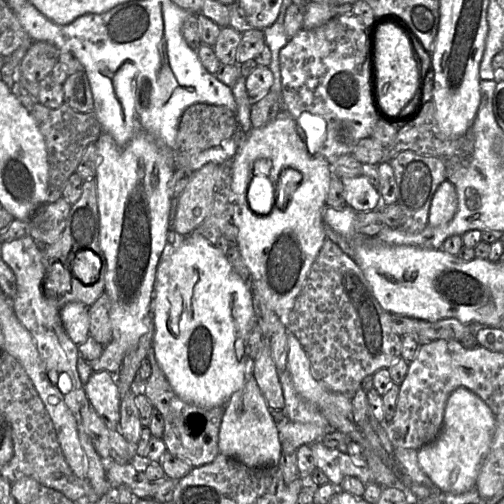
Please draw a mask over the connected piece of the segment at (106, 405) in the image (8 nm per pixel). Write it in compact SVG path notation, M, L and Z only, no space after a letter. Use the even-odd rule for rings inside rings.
M107 371L93 372L85 384L85 394L107 429L117 430L120 422L120 393L115 375Z

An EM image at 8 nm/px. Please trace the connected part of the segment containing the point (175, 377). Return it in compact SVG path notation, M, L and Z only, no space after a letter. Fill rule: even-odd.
M194 231L190 235L186 236L177 249L172 251L169 255L165 255L164 258L160 261L155 280L154 295L152 299L152 319L154 325L152 349L156 360L174 392L183 401L203 408L225 406L230 397L244 386L247 378L254 377L254 360L249 358L247 355L247 339L249 331L255 321L253 297L250 284L245 281L238 273L236 273L222 252L198 232Z

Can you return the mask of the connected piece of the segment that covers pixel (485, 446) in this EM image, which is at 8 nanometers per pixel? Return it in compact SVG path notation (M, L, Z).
M459 387L449 396L443 427L436 439L417 450L419 466L443 493L460 494L476 487L480 467L489 452L495 416L474 392Z

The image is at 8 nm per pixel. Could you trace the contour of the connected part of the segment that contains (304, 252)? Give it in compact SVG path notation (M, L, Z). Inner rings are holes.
M282 109L267 125L252 128L240 138L229 168L234 207L231 223L238 229L238 247L242 259L249 269L253 288L256 288L272 311L285 318L293 309L327 238L323 213L333 178L331 164L309 152L295 120ZM255 175L267 177L271 181L275 191L275 203L279 188L282 188L285 197L290 194L290 200L284 210L275 203L267 215L259 215L251 209L248 188Z

